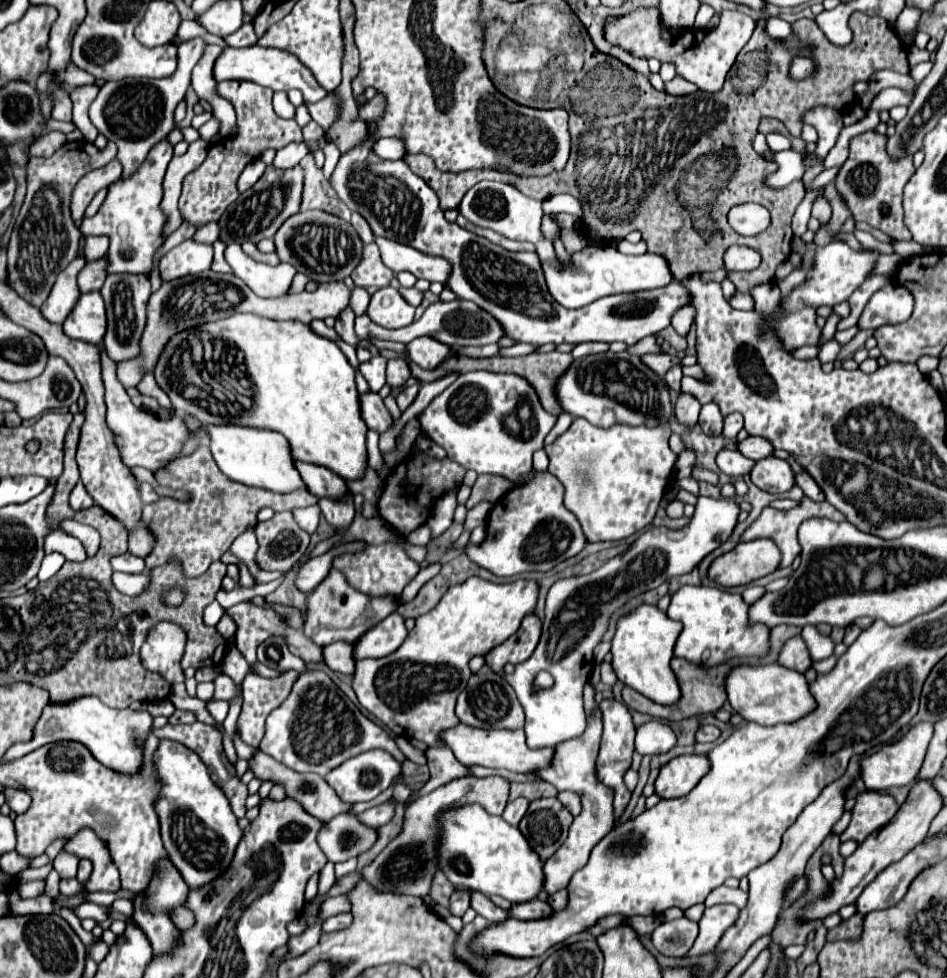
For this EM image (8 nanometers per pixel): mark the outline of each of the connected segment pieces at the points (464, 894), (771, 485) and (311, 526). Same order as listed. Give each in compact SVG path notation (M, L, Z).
M461 888L461 890L453 892L453 896L451 896L451 906L449 906L449 910L451 910L453 916L463 916L463 912L471 906L471 902L469 902L469 892L471 892L471 890L467 890L467 888Z
M775 456L759 460L751 470L753 484L771 494L791 490L795 486L793 476L795 476L795 472L793 472L791 464L787 460L775 458Z
M315 504L315 506L309 506L309 508L291 510L291 514L293 514L293 518L297 518L297 522L299 522L299 526L301 526L303 530L307 530L309 534L313 534L315 528L317 528L317 524L319 524L319 514L321 514L321 510L319 510L319 506Z

